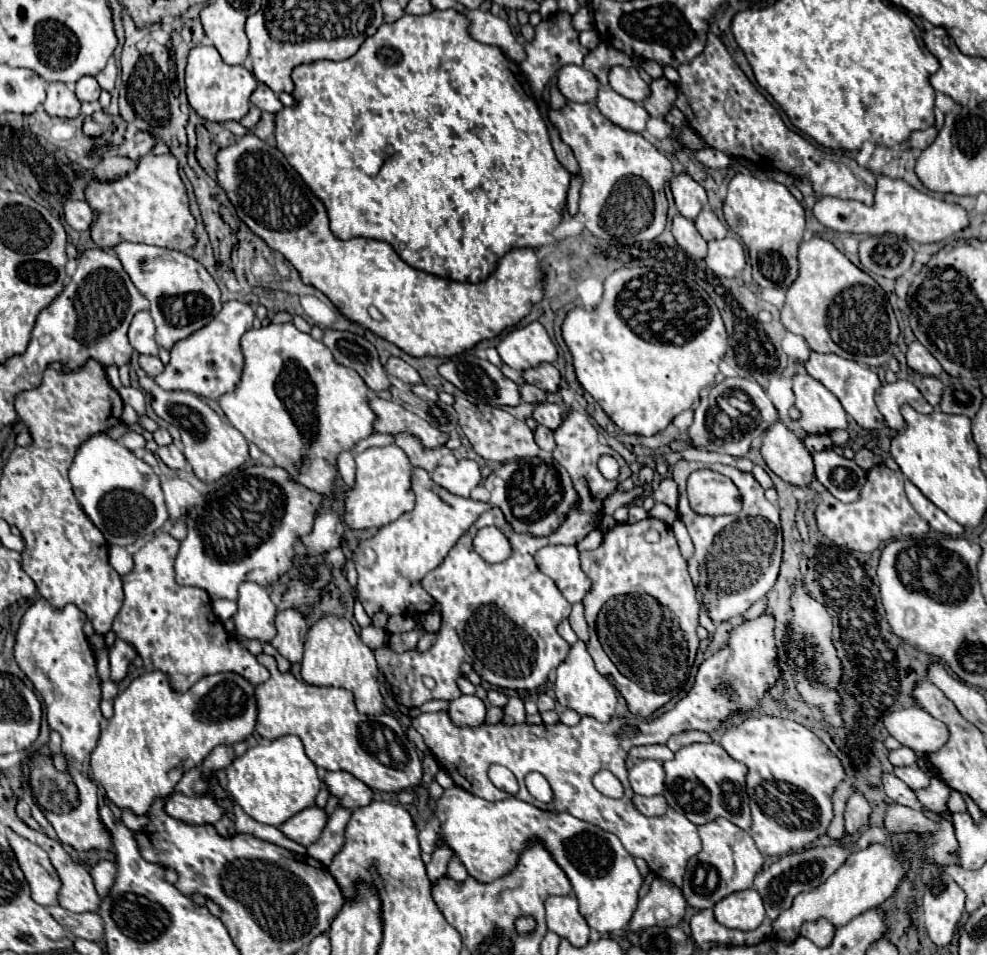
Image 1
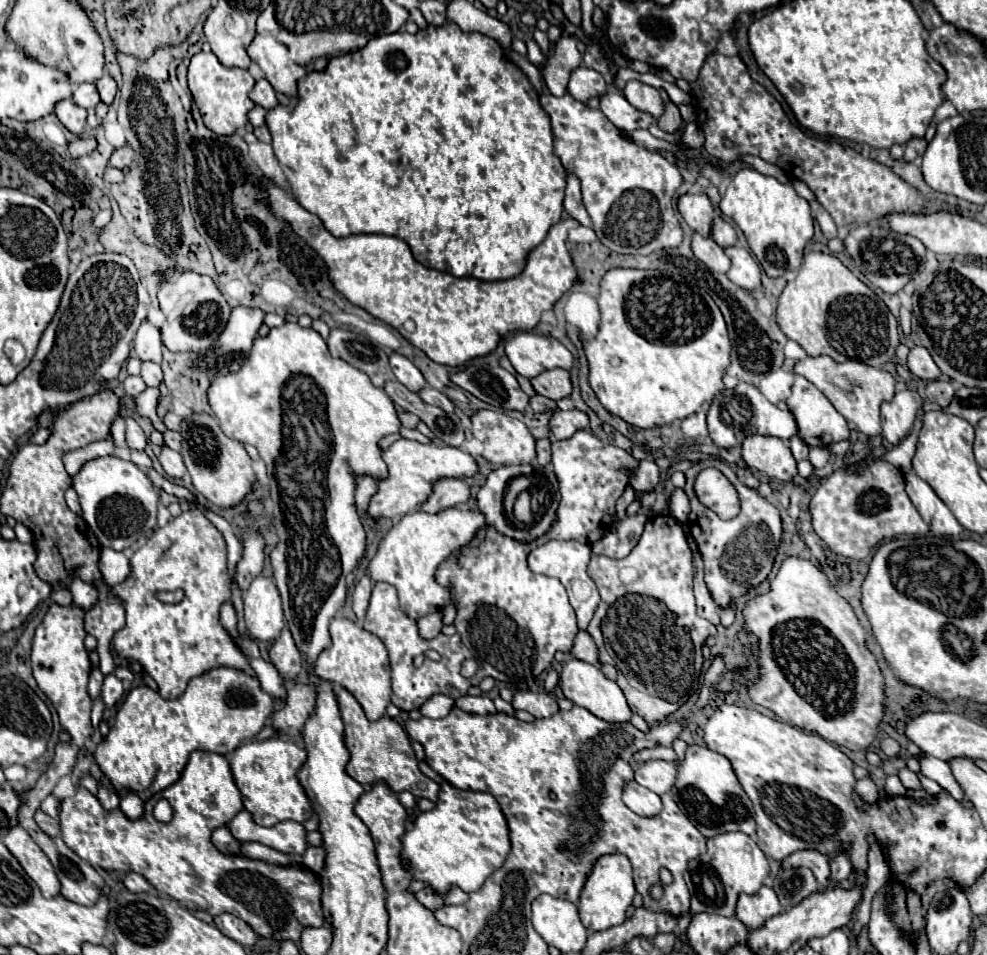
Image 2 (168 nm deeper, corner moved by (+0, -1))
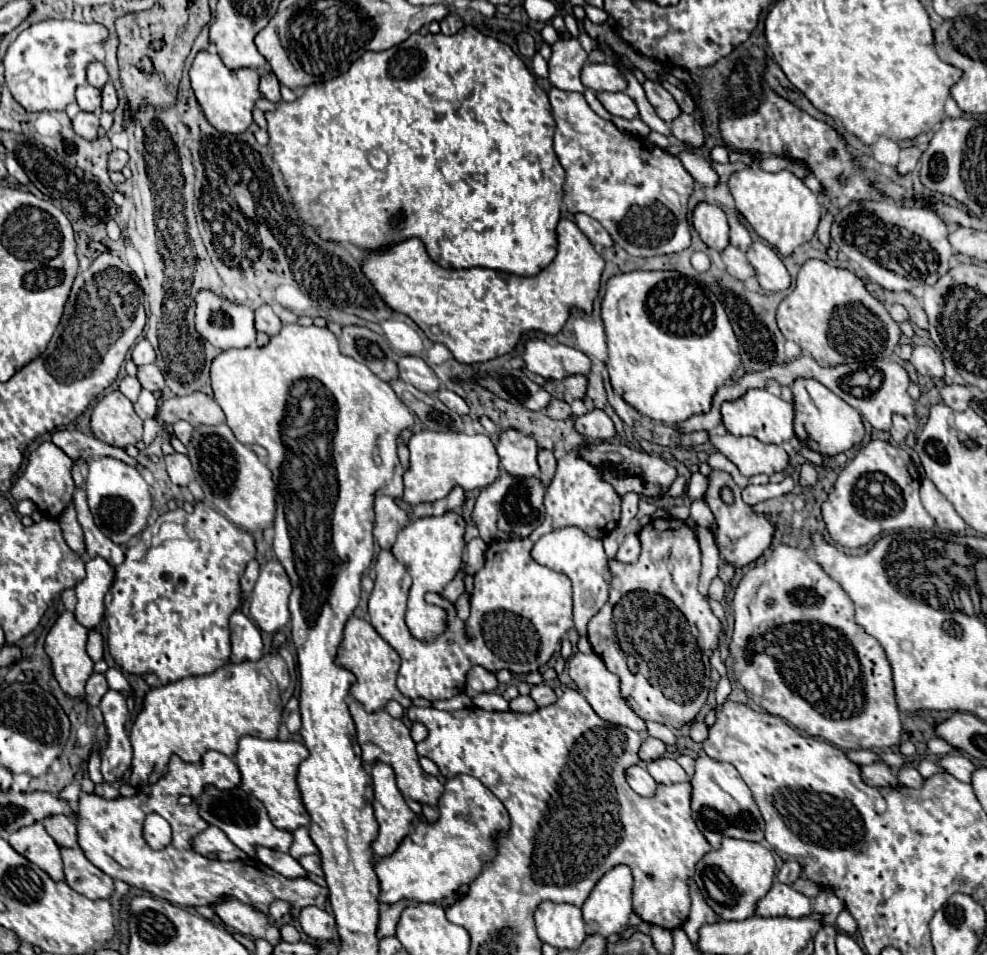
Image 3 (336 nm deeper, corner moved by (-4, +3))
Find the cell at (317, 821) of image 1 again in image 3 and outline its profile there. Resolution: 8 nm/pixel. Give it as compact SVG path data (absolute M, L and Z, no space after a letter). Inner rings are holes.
M213 786L205 788L197 798L193 798L193 802L199 808L199 816L209 824L209 826L217 826L219 830L223 830L227 834L227 838L241 848L249 858L257 856L257 848L271 848L271 850L279 850L279 852L289 852L291 844L293 844L293 834L287 830L277 830L271 822L269 816L265 814L265 806L253 798L251 794L243 792L241 788L233 788L233 790L217 790Z

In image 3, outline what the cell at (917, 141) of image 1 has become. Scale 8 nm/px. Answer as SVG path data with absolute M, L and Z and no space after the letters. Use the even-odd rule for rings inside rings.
M911 146L911 148L905 148L901 150L899 154L899 164L897 164L897 172L899 174L909 174L917 168L917 162L921 158L921 150L917 146Z

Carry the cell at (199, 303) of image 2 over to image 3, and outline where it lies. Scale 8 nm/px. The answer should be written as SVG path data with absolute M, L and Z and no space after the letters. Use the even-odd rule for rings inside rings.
M201 290L195 300L195 328L197 332L209 340L213 346L221 350L229 348L247 348L255 344L255 322L253 322L253 310L245 306L237 306L211 290Z

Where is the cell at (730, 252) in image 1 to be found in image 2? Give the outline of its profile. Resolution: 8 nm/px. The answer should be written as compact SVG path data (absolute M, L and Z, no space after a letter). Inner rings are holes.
M729 246L729 248L725 248L725 254L731 260L727 278L733 284L737 284L749 292L755 290L761 284L761 268L759 268L757 260L753 258L753 254L741 246Z

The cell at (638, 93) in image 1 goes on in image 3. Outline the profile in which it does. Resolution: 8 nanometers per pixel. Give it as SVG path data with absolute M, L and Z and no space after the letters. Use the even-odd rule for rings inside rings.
M645 80L643 88L645 88L645 94L647 94L647 100L651 102L651 106L655 108L655 112L657 112L667 124L673 122L673 120L681 114L675 98L673 98L661 84L657 84L657 82L653 82L653 80Z

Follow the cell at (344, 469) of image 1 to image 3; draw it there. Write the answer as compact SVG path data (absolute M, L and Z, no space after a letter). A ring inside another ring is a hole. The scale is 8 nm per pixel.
M377 496L375 498L375 530L373 530L373 536L383 550L391 550L395 536L407 524L411 524L409 514L405 510L401 510L393 498L389 498L389 496Z

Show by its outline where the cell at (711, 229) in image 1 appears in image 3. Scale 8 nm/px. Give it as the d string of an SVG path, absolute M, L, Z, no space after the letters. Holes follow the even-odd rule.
M731 218L729 226L731 226L731 244L737 246L737 248L741 248L743 252L747 252L749 246L751 246L751 242L753 242L749 230L737 218Z

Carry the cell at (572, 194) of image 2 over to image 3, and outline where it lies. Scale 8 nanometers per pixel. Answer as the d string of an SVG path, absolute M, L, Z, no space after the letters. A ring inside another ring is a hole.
M575 214L575 222L579 226L579 230L595 244L595 246L601 246L601 248L609 248L613 246L613 238L611 234L599 224L599 222L593 222L593 218L589 218L587 214Z

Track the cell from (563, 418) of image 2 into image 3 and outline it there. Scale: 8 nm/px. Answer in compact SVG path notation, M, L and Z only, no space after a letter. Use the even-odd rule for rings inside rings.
M593 410L585 416L577 416L575 430L589 440L613 440L619 436L611 418L603 410Z

